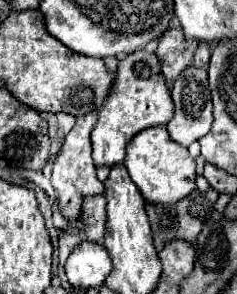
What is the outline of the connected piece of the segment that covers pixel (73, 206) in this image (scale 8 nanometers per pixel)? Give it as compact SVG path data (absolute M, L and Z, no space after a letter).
M96 111L76 117L76 125L70 129L70 133L66 133L62 149L54 159L52 185L58 191L60 211L66 219L74 219L74 221L78 221L78 217L80 217L80 207L82 207L84 197L104 193L104 185L96 177L96 163L92 159L92 147L90 147L90 131L92 131L94 123L96 123Z

